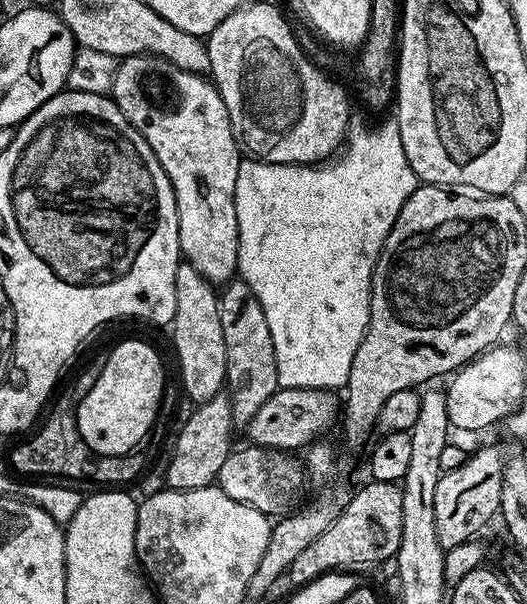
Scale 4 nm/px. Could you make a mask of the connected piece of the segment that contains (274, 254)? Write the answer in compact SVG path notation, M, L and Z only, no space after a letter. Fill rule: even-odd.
M358 116L351 117L350 125L347 126L344 135L344 149L333 160L327 160L321 164L287 164L284 162L263 162L261 160L242 161L238 169L238 175L236 176L236 196L234 197L236 200L236 224L238 225L237 273L240 275L241 281L246 282L248 288L252 288L256 300L260 300L260 304L264 308L264 317L268 319L268 329L272 332L272 344L276 348L276 372L278 373L279 387L320 388L321 390L333 390L335 392L341 391L345 387L348 380L348 372L352 372L352 356L356 356L356 348L360 348L360 340L365 336L366 329L368 328L368 320L370 319L370 281L374 275L374 265L384 248L384 240L388 236L388 232L392 232L392 224L396 224L396 216L400 216L400 208L404 208L404 200L408 200L408 196L412 196L412 192L419 184L420 179L414 175L412 168L408 164L408 156L404 156L404 140L400 140L400 128L397 121L394 120L382 122L379 126L373 126L372 123L365 122L364 119L358 118Z

